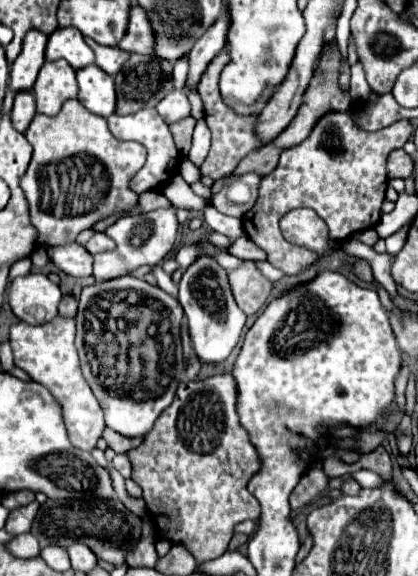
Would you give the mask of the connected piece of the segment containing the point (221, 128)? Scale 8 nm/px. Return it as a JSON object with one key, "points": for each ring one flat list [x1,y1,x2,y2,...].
{"points":[[226,49,218,57,214,57,214,61,210,63,210,69,206,69,206,73,198,85,198,93,202,97,204,111,206,111,204,121,212,133,212,147,210,147,206,161,202,163,202,175,212,177,214,181,230,175,237,163,240,163,242,155,248,155,256,147,258,149,262,147,262,145,258,145,258,141,254,141,254,121,258,117,238,117,232,109,226,109,226,105,222,105,222,99,218,97,218,77,220,77,222,65,226,65]]}

